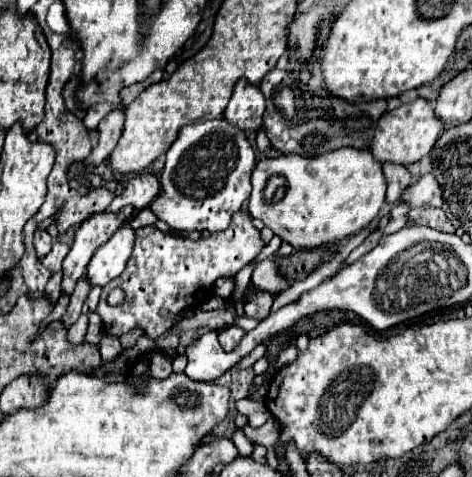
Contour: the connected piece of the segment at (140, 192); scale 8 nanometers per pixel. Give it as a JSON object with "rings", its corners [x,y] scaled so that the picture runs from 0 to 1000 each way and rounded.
{"rings":[[[303,361],[303,365],[282,369],[269,382],[265,398],[252,411],[244,411],[244,419],[235,423],[231,440],[248,444],[248,440],[256,440],[269,428],[290,436],[290,440],[299,440],[299,436],[311,436],[333,407],[337,407],[337,377],[333,377],[333,369],[316,365],[316,361]]]}

